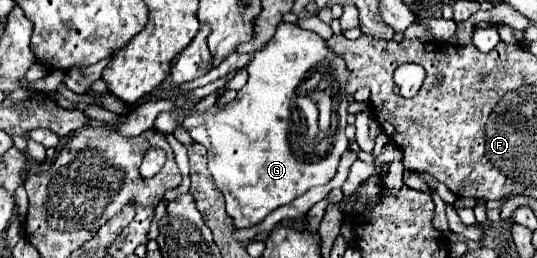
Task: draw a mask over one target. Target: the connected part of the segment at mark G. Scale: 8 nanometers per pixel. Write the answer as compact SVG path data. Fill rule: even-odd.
M282 23L282 25L278 25L276 35L268 41L268 45L264 49L256 51L252 61L244 67L248 71L248 81L238 91L234 101L230 101L224 107L212 107L206 113L188 113L188 115L160 113L154 123L154 129L162 131L162 133L172 133L176 129L176 125L180 123L186 127L186 131L190 133L190 137L196 143L202 143L206 147L208 171L214 177L214 183L218 185L218 189L222 191L224 201L226 201L226 211L230 213L230 217L238 229L260 223L274 209L304 195L310 187L326 185L334 177L342 153L348 149L348 139L344 135L346 117L348 117L348 97L346 97L344 89L338 91L338 99L340 99L338 113L334 115L334 121L328 131L316 131L316 135L310 135L310 133L302 135L300 131L294 133L294 129L292 129L292 127L296 127L296 125L292 125L292 103L294 103L296 89L304 81L306 73L318 65L328 65L330 77L334 77L338 83L347 83L346 61L342 55L334 53L334 49L326 43L326 39L322 39L314 31L306 31L292 23Z

